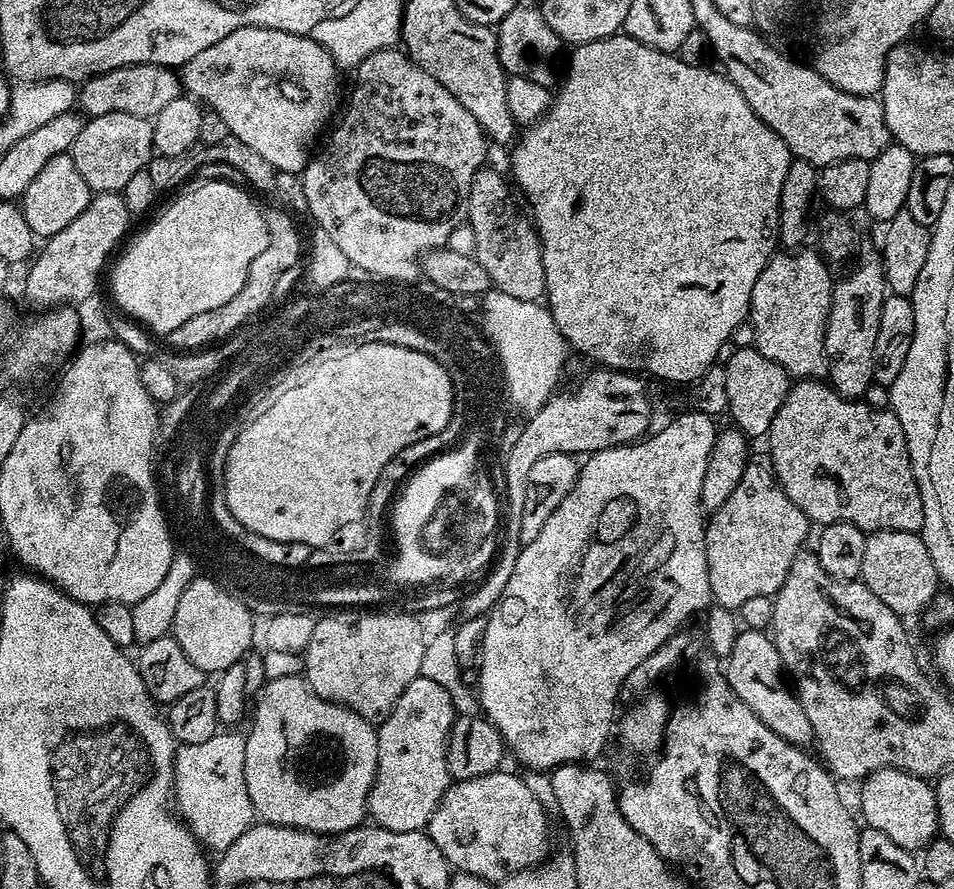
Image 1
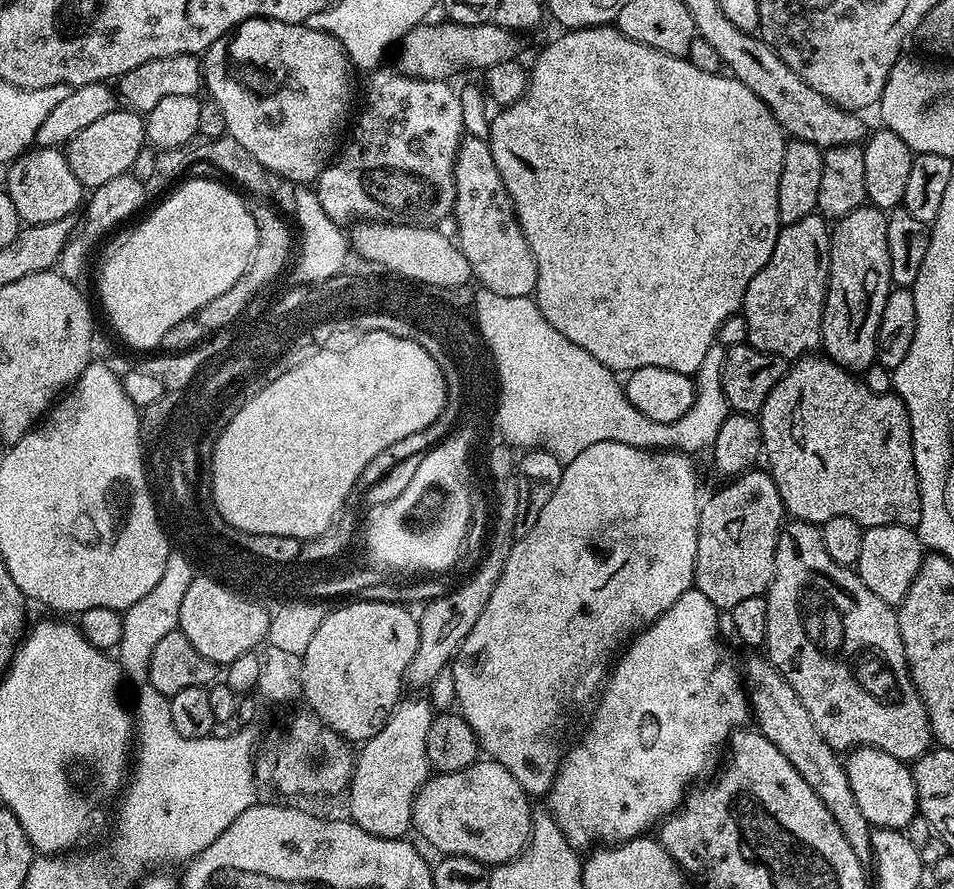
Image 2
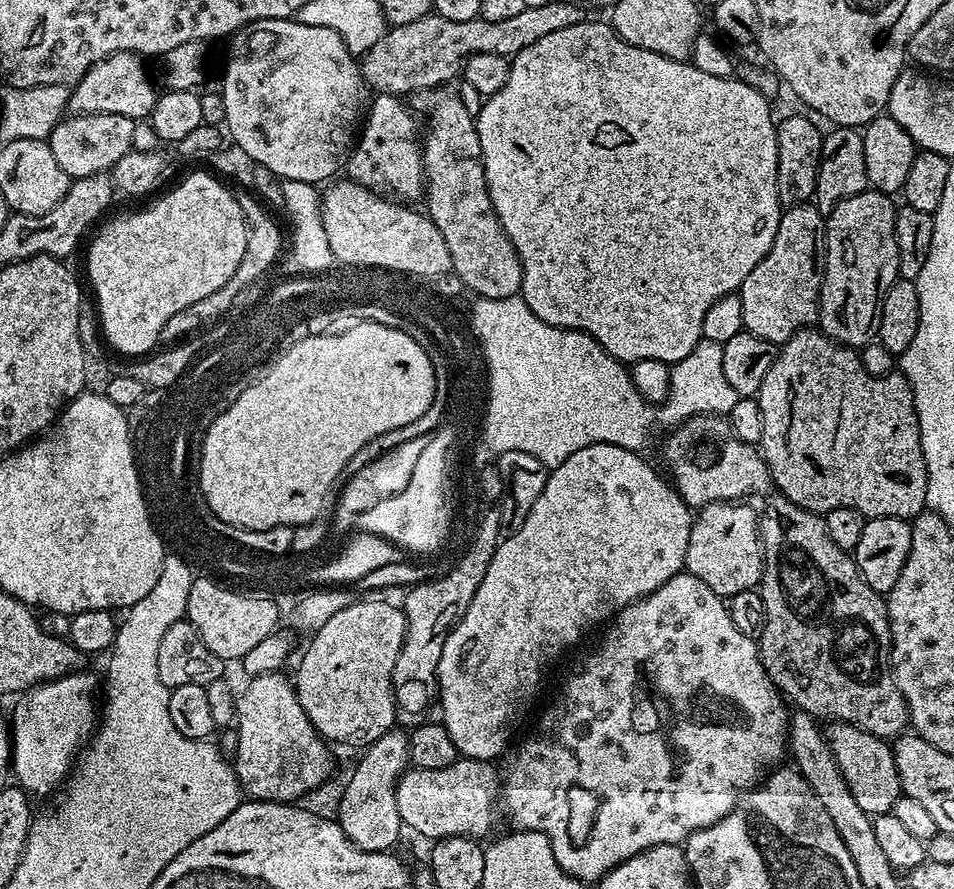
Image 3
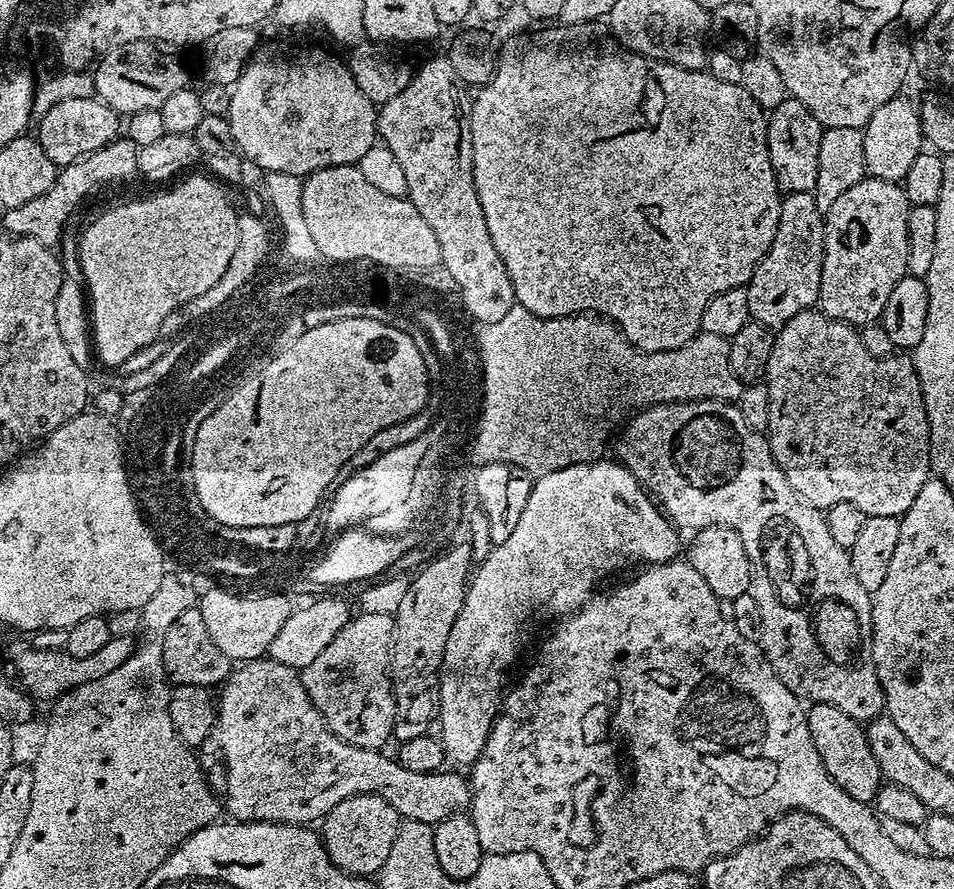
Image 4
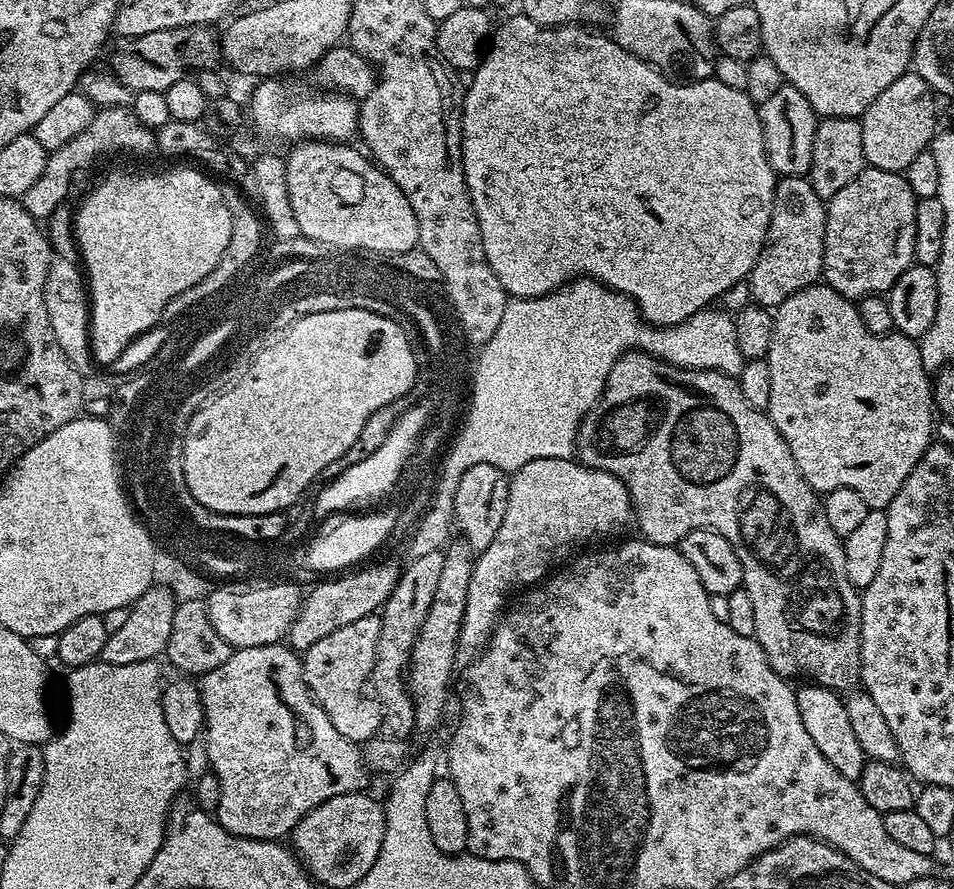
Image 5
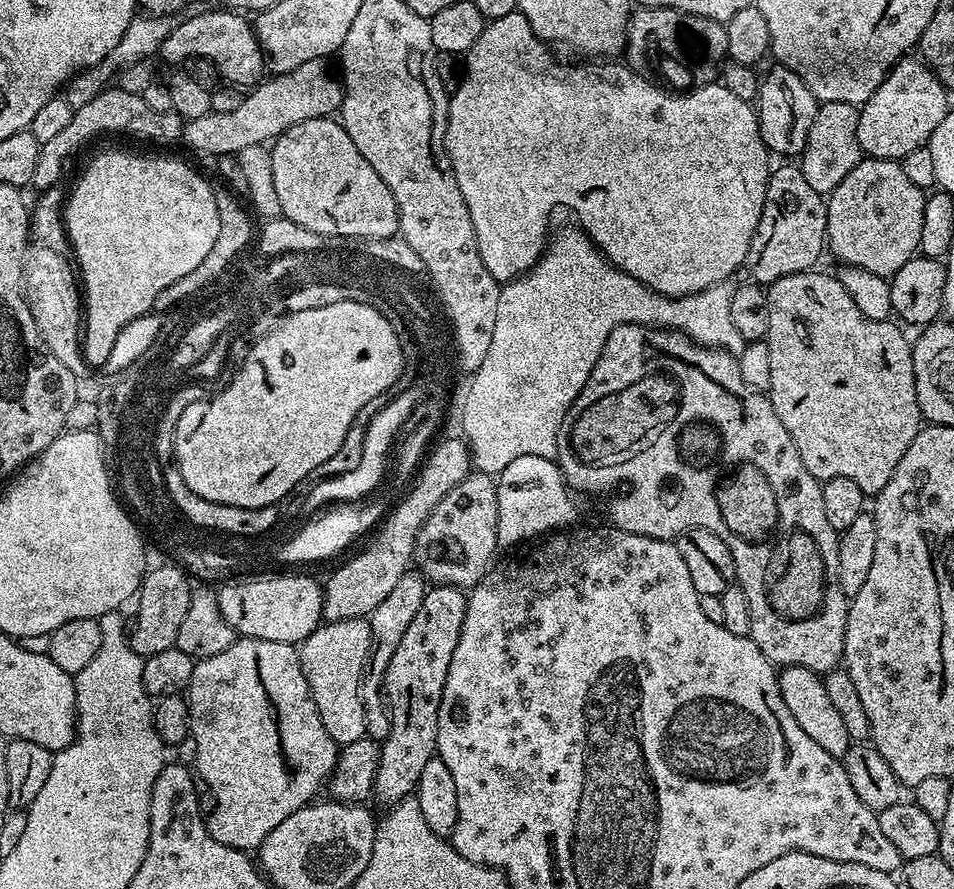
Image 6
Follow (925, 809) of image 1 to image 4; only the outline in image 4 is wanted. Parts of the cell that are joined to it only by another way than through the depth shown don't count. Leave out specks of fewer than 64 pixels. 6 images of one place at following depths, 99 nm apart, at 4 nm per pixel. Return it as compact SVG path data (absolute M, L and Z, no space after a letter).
M812 704L807 713L810 738L814 738L814 746L818 750L818 758L822 758L822 766L826 766L826 774L830 774L830 778L850 794L850 798L858 798L858 802L863 804L875 801L882 777L870 750L870 742L866 742L865 725L850 718L850 714L842 714L838 706L829 704Z

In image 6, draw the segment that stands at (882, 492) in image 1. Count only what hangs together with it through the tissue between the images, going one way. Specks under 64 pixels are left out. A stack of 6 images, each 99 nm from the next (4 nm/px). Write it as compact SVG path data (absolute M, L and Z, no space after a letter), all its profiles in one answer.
M809 270L798 274L788 274L786 278L778 278L778 282L767 285L766 291L770 302L770 330L766 337L770 352L770 384L767 395L774 406L774 414L782 418L782 426L786 426L786 434L794 438L794 446L798 446L798 454L802 454L802 462L810 474L821 482L830 478L851 478L862 486L865 497L875 497L877 492L886 486L890 474L902 462L902 454L906 454L906 446L914 442L922 427L922 417L918 410L918 402L914 394L914 364L912 362L912 345L909 337L904 337L905 329L899 323L892 324L891 319L875 320L866 318L858 306L854 306L854 298L846 294L846 286L835 275L827 276L821 270Z

